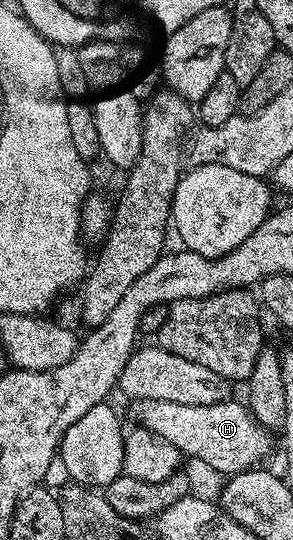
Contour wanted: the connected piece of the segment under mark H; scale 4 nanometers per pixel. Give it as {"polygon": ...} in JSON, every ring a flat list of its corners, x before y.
{"polygon":[[235,398,222,401,221,404,211,404,210,406,182,406,178,402,166,402,165,400,138,400,135,401,136,408,135,423,142,428,148,428,152,435,170,442,185,457,193,456,196,460,201,460,208,468,213,468,216,472,221,472,221,477,236,476,239,472,259,465,272,452,273,433,267,428,263,428,252,416,252,411,248,409,247,403,240,404]]}

